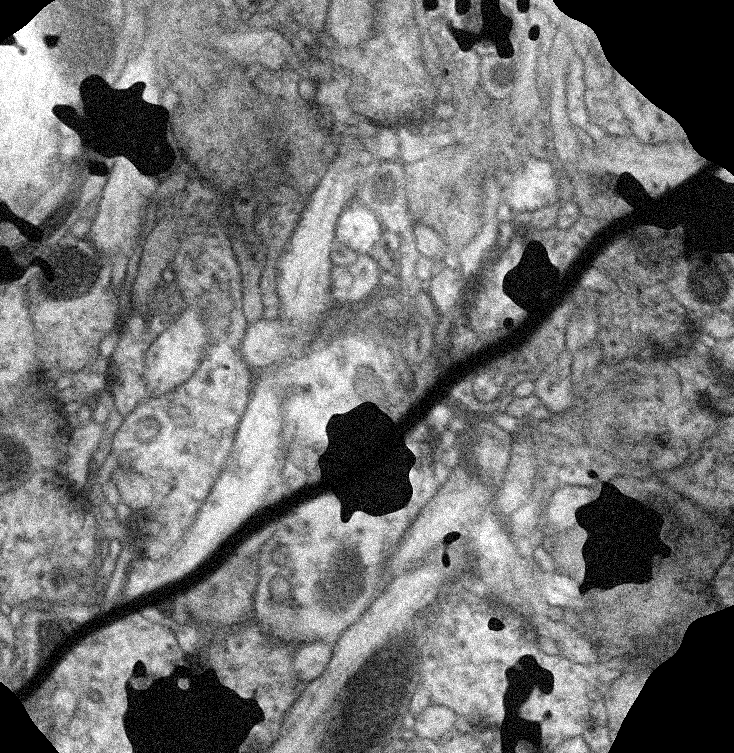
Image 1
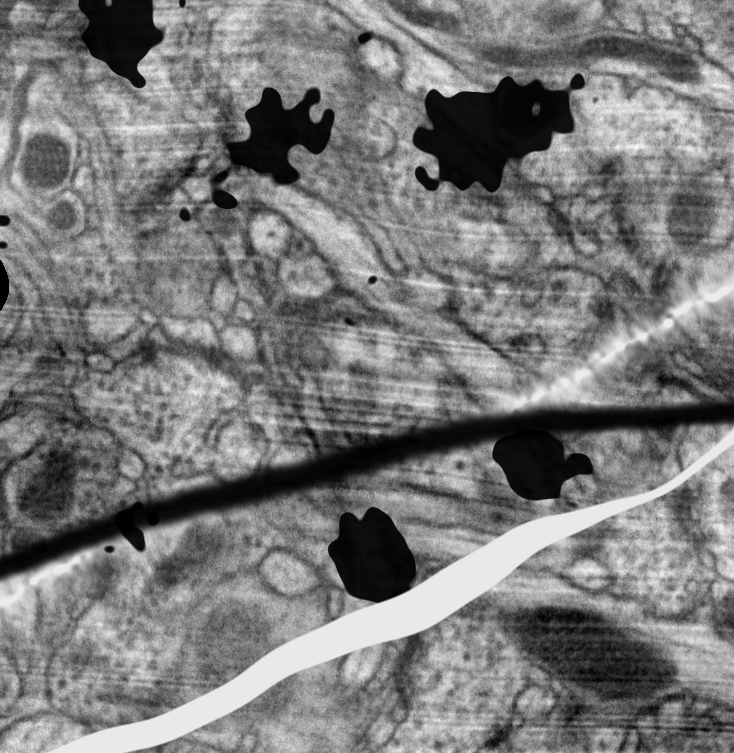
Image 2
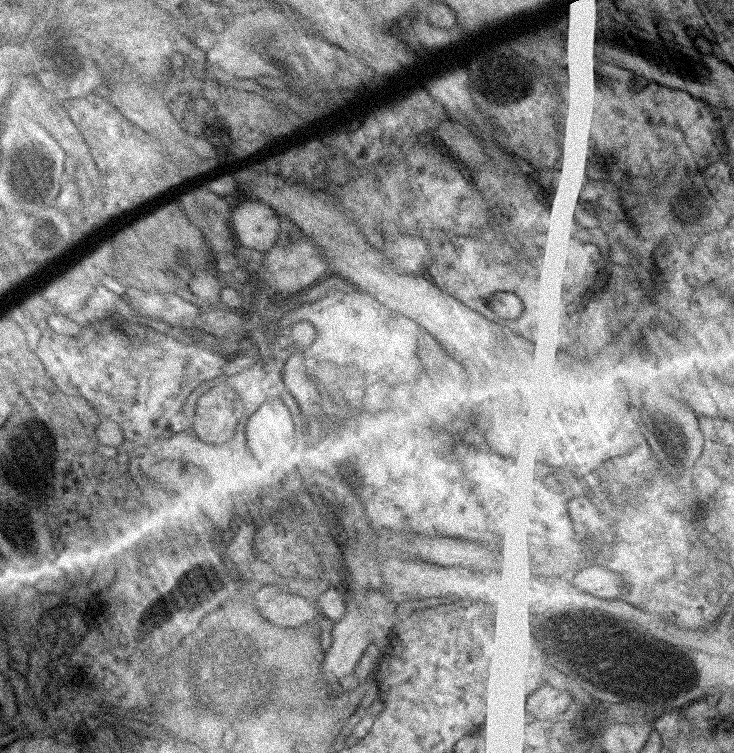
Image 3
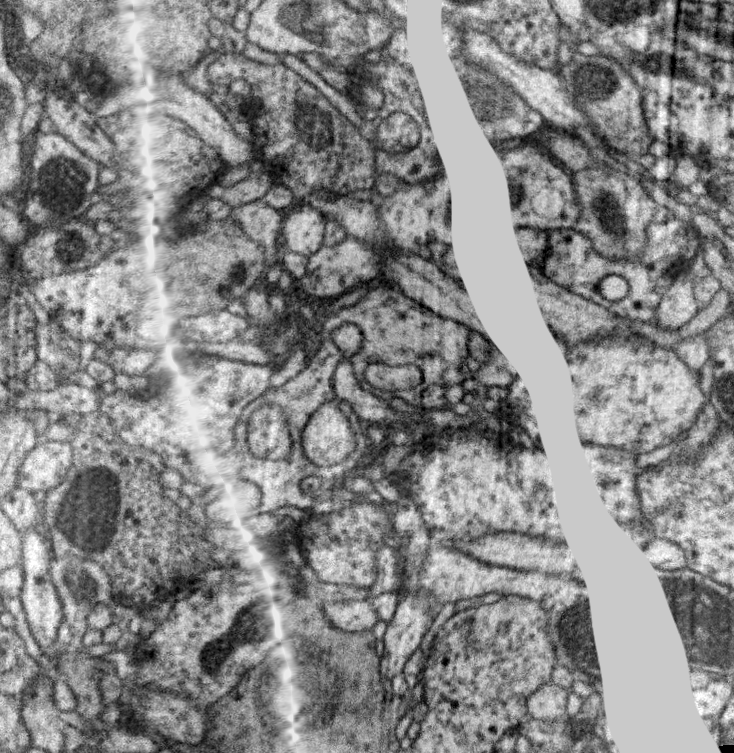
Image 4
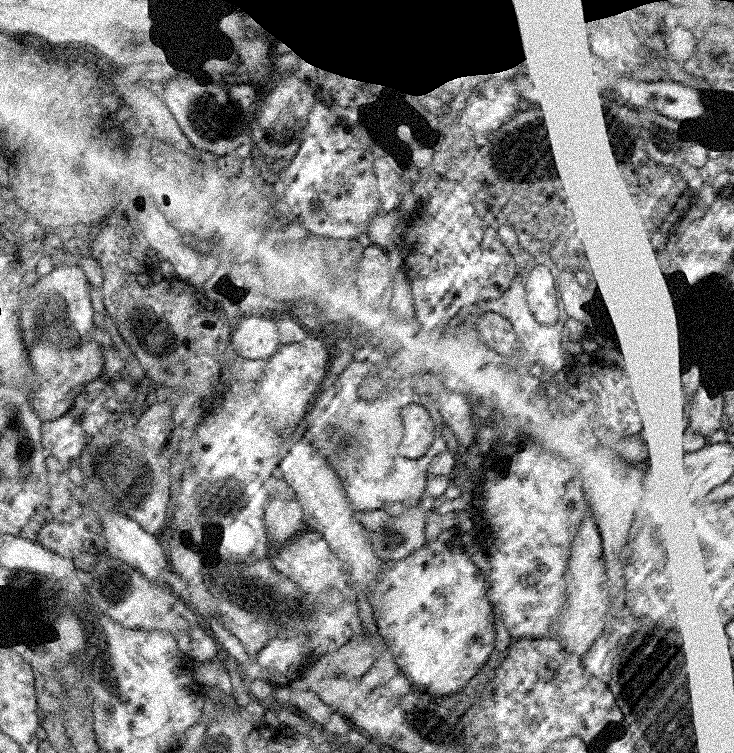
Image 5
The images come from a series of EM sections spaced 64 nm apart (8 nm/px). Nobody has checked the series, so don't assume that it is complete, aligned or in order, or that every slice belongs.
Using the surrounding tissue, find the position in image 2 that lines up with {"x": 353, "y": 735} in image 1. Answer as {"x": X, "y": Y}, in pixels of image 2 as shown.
{"x": 607, "y": 659}

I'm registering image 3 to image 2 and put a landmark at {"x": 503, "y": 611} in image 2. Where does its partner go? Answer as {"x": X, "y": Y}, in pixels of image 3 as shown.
{"x": 485, "y": 611}

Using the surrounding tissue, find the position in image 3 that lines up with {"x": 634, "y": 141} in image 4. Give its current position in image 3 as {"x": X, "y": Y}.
{"x": 541, "y": 152}

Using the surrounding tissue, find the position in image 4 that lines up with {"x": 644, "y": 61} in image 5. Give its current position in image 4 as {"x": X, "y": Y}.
{"x": 4, "y": 570}

